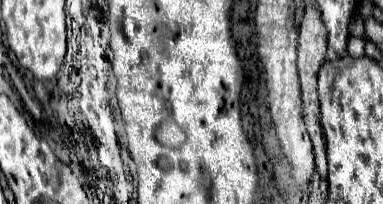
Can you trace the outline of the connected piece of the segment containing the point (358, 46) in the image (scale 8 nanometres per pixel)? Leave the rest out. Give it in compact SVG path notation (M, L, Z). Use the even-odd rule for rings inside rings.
M348 38L348 56L352 58L360 58L364 56L364 42L362 38Z

